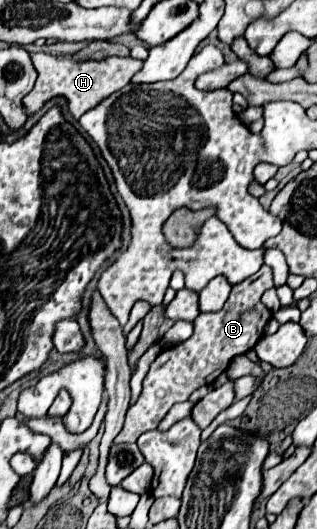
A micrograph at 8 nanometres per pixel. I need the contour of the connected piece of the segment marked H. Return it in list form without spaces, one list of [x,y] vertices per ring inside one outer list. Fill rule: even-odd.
[[[38,52],[38,54],[32,54],[32,62],[38,70],[38,80],[36,80],[34,90],[30,94],[26,94],[26,98],[24,98],[26,114],[28,116],[34,114],[52,96],[64,96],[68,100],[70,112],[76,120],[86,110],[94,108],[102,98],[106,98],[112,92],[126,86],[132,80],[132,76],[142,68],[142,60],[136,60],[136,58],[130,58],[130,56],[110,56],[110,58],[104,58],[104,60],[74,62],[72,58],[56,58],[56,56]]]

